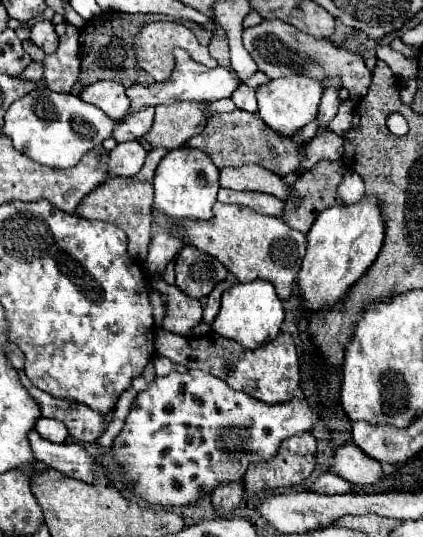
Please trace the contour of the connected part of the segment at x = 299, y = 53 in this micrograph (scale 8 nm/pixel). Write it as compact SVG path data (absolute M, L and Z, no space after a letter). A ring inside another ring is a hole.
M262 21L256 27L244 31L244 47L256 61L258 69L266 73L270 79L286 77L286 75L306 75L310 79L328 81L338 77L342 87L346 87L352 99L362 99L370 87L370 71L362 59L362 55L348 51L344 47L334 45L330 39L314 39L298 31L294 25L284 21ZM260 43L264 43L260 47Z

